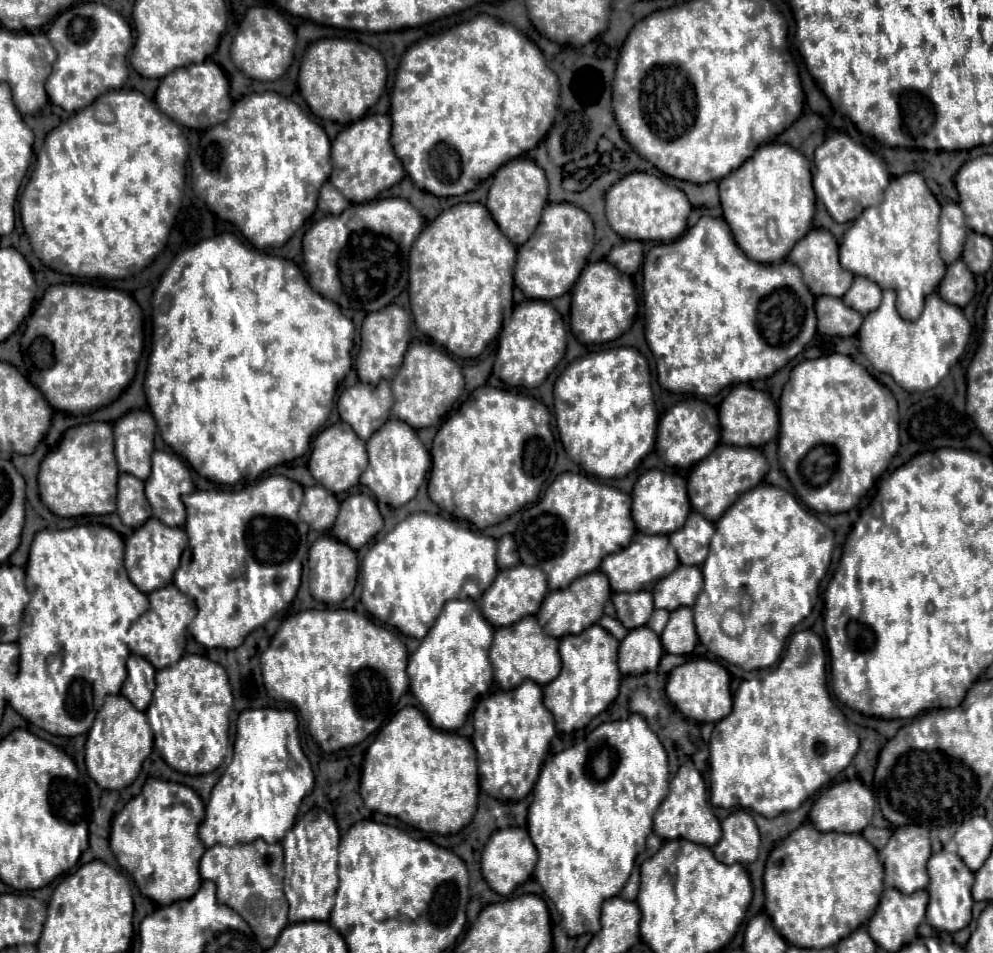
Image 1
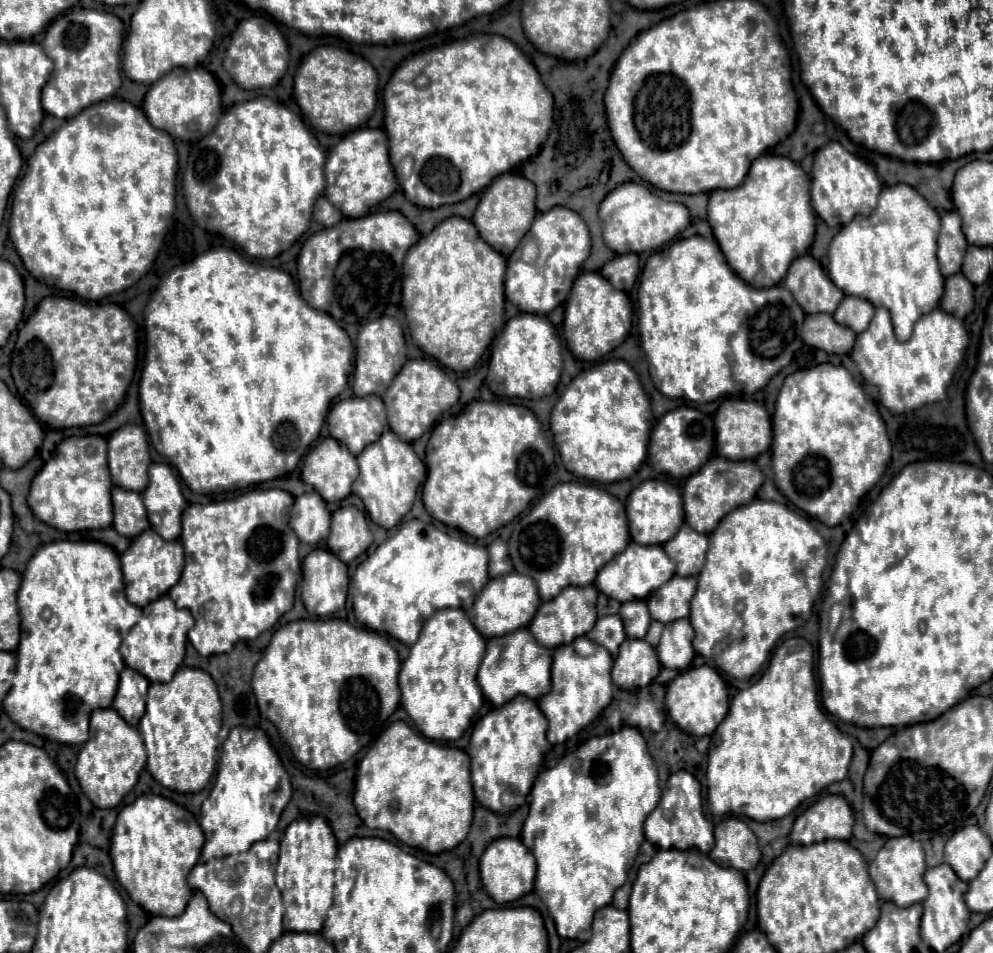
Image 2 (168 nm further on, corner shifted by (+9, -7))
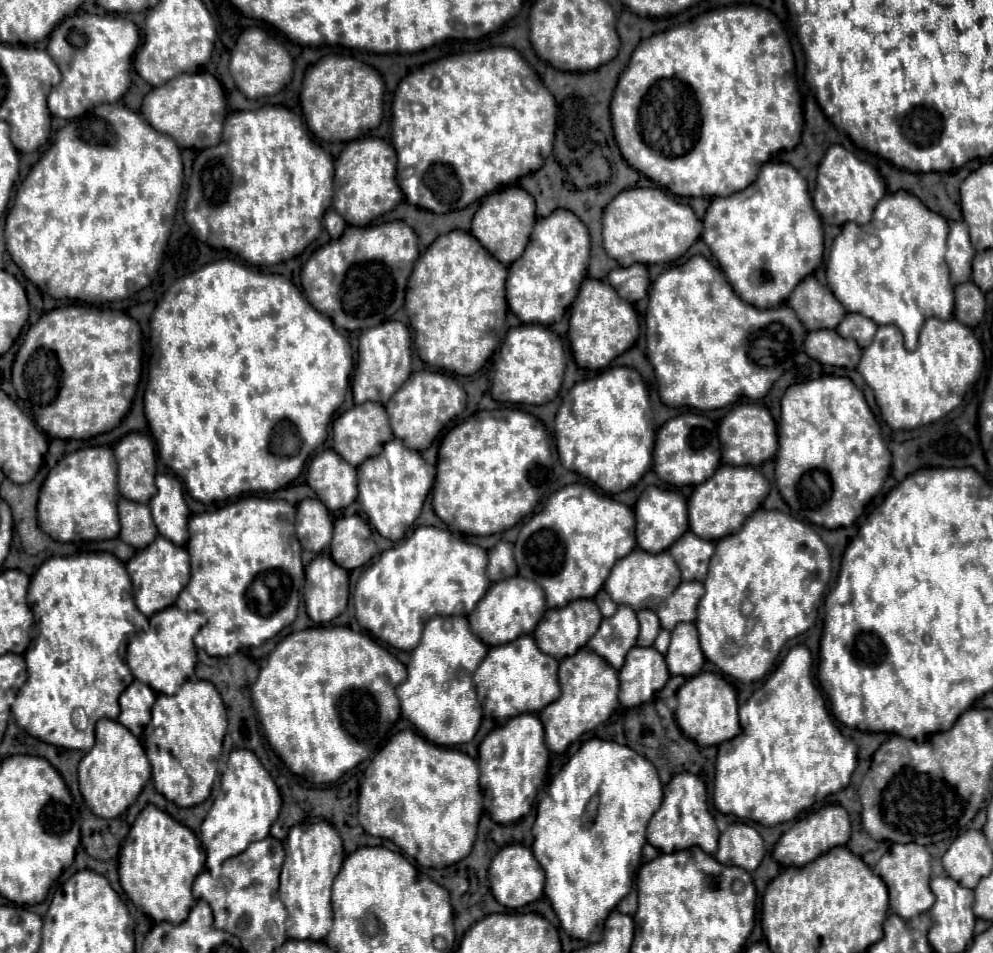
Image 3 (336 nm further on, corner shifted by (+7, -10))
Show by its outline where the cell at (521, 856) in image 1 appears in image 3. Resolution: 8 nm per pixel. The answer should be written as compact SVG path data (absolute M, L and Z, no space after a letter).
M508 844L492 858L492 864L488 870L488 880L490 880L490 890L492 890L494 898L506 908L522 908L530 902L538 900L544 890L544 872L542 872L538 860L534 858L532 850L522 844Z

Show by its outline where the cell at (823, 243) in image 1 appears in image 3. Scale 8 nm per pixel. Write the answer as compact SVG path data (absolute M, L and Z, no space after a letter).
M806 276L806 280L794 288L788 298L788 306L794 308L808 332L820 328L836 328L846 314L846 308L838 304L830 288L822 286L814 276Z

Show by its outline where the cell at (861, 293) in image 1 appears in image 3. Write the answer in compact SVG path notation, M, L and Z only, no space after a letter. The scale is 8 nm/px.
M848 312L842 320L842 324L838 324L836 332L844 338L854 338L860 344L860 348L864 348L874 338L876 328L878 326L874 324L874 320L862 316L862 314L856 314L856 312Z

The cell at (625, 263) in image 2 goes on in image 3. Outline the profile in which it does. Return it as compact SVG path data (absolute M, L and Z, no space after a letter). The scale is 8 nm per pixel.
M632 264L626 268L620 266L606 276L606 282L618 292L618 296L628 302L638 302L640 298L644 298L650 284L646 264Z

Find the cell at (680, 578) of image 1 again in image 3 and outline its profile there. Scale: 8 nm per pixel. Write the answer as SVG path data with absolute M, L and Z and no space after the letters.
M682 582L666 600L662 600L662 604L656 610L662 628L672 630L678 622L694 622L696 606L702 594L702 582Z

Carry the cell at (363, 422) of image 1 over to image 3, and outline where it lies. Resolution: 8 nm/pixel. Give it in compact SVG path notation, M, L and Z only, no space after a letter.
M366 402L366 404L346 410L332 422L332 438L334 438L334 450L348 464L360 466L362 460L382 452L382 444L386 444L386 440L392 438L390 422L388 422L388 414L386 414L384 406L378 402Z

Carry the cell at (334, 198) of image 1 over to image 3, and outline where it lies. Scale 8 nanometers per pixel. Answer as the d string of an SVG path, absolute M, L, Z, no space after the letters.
M332 208L324 214L324 228L328 230L328 234L330 234L330 238L340 238L340 234L344 232L344 228L346 228L346 220L342 218L342 216L338 216L338 212L334 212Z

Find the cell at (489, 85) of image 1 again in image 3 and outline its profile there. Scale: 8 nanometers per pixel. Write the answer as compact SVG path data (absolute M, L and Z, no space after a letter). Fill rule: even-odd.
M494 46L488 50L480 50L480 52L462 52L462 54L452 54L446 58L440 58L436 62L430 62L414 72L410 72L396 88L394 92L394 102L392 102L392 144L396 148L398 154L398 184L406 196L406 200L418 208L430 210L430 212L450 212L450 210L462 210L468 204L484 198L486 194L494 192L496 188L502 186L510 186L516 184L518 178L536 172L544 160L550 156L552 152L552 140L554 140L554 130L556 130L556 100L554 96L548 92L548 88L544 90L544 84L540 82L538 74L528 66L528 62L514 50L514 48L506 48L506 46ZM526 82L534 82L534 88L530 90L526 86Z

